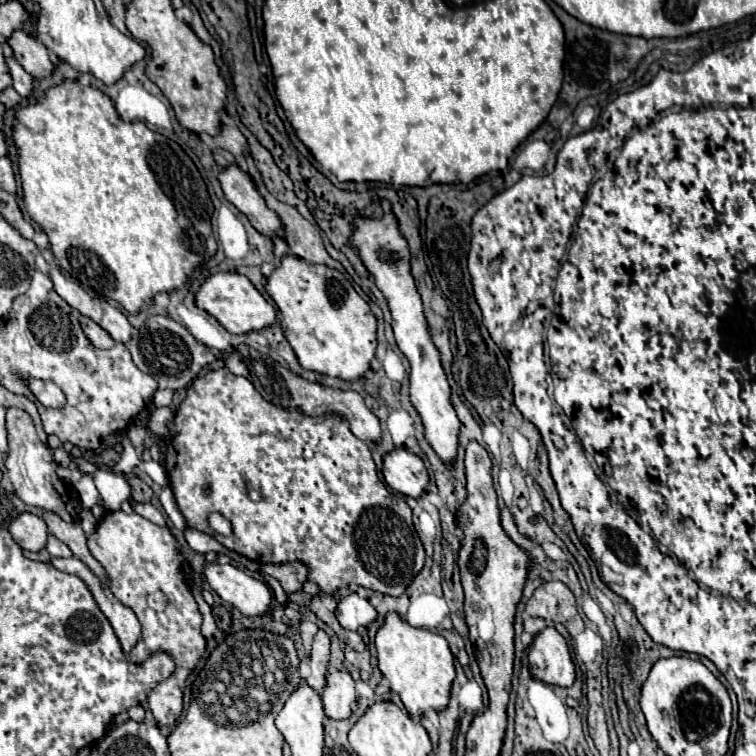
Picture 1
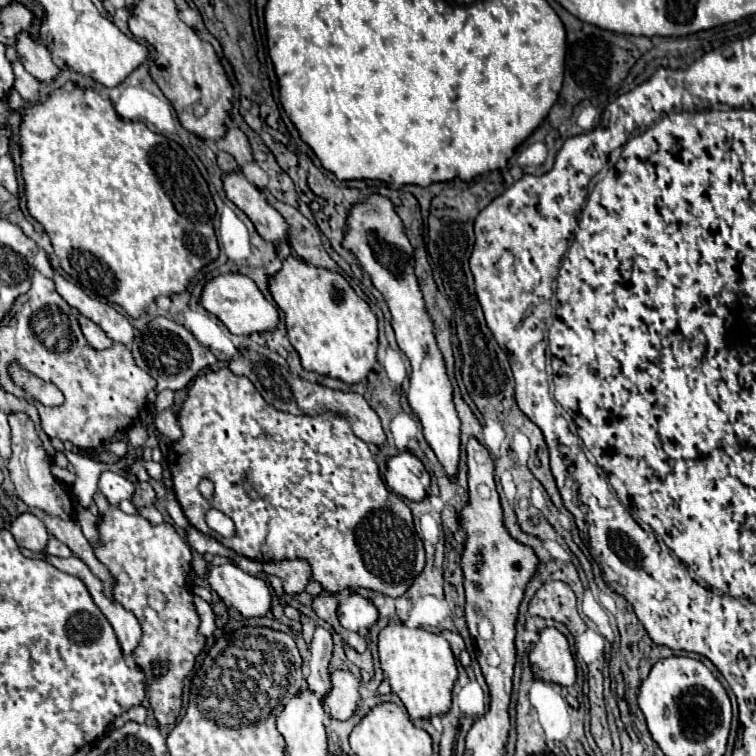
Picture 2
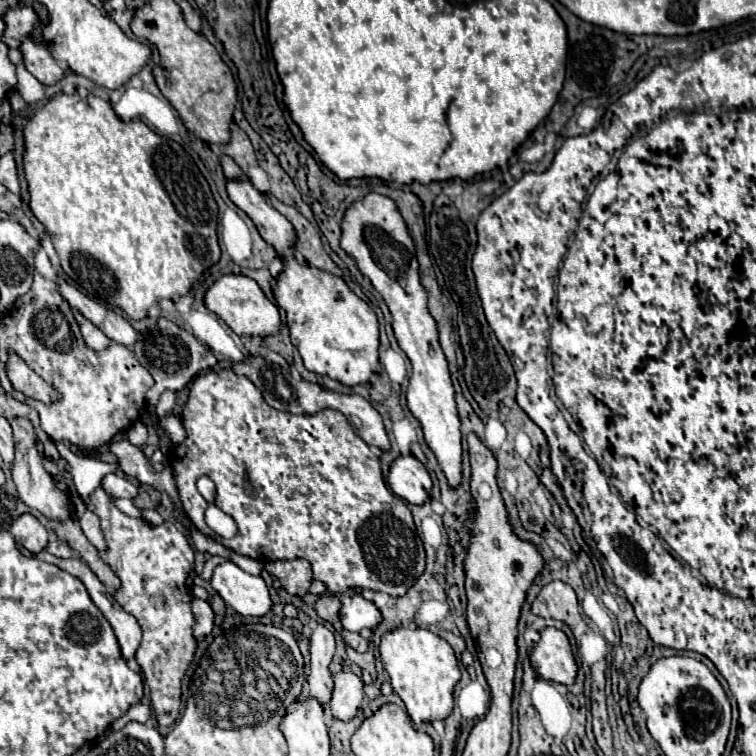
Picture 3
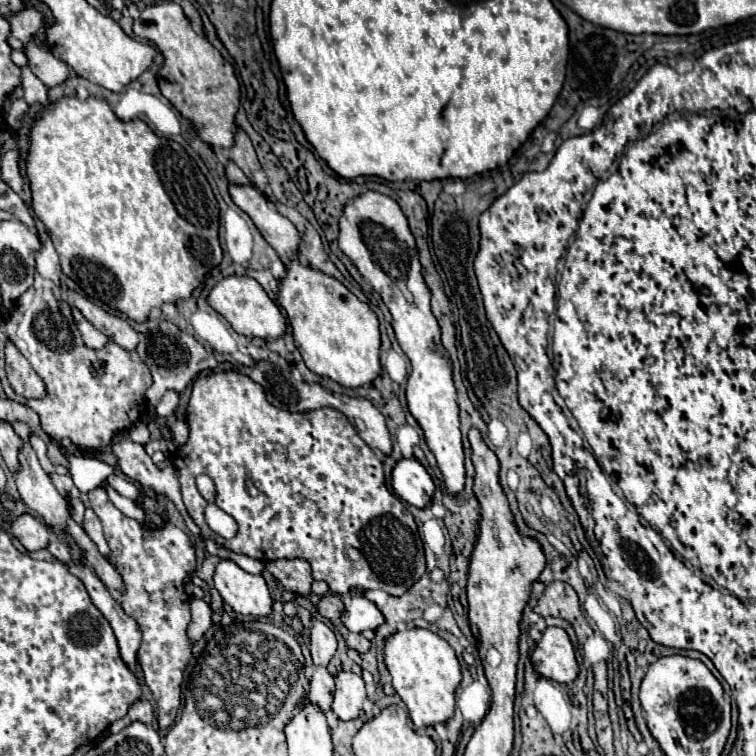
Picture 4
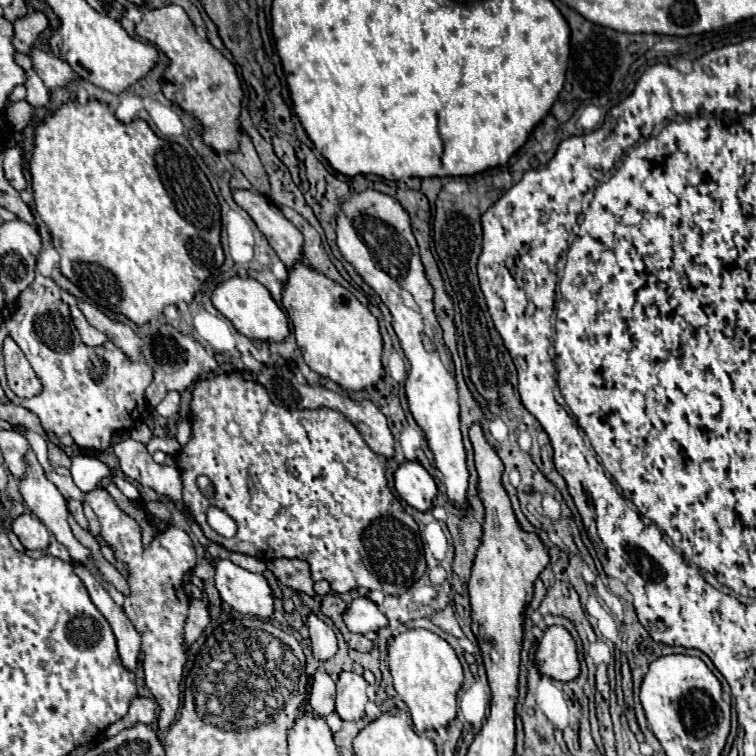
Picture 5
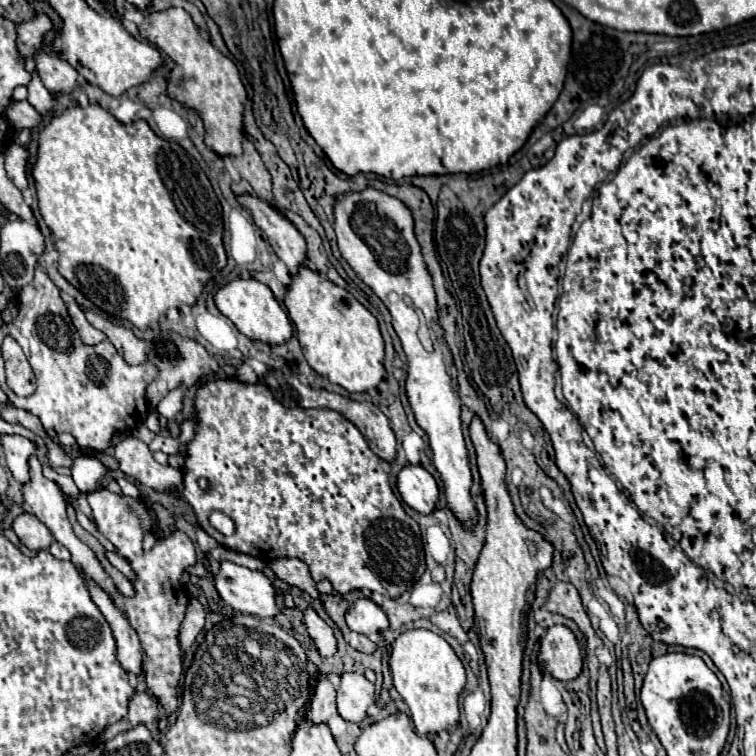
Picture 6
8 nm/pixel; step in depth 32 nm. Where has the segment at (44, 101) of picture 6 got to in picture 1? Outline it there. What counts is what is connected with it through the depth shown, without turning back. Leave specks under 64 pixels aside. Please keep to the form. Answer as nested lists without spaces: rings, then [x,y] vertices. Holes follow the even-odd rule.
[[[6,58],[6,66],[8,72],[12,76],[12,88],[20,94],[20,96],[28,96],[32,90],[32,76],[28,72],[24,72],[24,68],[14,60],[14,58]]]

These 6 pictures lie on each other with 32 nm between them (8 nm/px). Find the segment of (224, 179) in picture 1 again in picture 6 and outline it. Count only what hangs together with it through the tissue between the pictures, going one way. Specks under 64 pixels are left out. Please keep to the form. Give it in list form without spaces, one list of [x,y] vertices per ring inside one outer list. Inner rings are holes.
[[[238,194],[238,204],[250,212],[256,226],[266,234],[270,246],[274,248],[276,256],[288,266],[292,274],[296,274],[298,266],[306,258],[306,240],[294,228],[294,224],[270,206],[266,200],[260,200],[256,194]]]

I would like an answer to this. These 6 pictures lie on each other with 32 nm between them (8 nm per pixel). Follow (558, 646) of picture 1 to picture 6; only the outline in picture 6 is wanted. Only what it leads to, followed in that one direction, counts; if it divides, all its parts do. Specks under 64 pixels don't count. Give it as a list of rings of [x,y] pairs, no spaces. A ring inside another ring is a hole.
[[[552,626],[540,640],[538,666],[556,680],[568,682],[582,672],[582,654],[576,636],[566,626]]]

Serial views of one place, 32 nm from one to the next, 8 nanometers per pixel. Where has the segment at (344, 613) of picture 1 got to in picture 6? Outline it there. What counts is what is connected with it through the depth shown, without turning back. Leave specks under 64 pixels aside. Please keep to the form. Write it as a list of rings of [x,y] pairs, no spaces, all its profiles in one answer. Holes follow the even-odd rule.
[[[358,598],[346,612],[346,624],[358,634],[374,634],[388,628],[388,618],[370,598]]]

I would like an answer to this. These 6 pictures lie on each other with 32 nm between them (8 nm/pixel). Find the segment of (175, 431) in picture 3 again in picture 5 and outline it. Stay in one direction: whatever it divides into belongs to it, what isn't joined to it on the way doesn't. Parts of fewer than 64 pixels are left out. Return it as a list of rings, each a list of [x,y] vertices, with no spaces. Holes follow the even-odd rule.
[[[183,419],[181,422],[177,424],[177,440],[184,446],[188,443],[191,438],[192,428],[191,422],[188,419]]]

